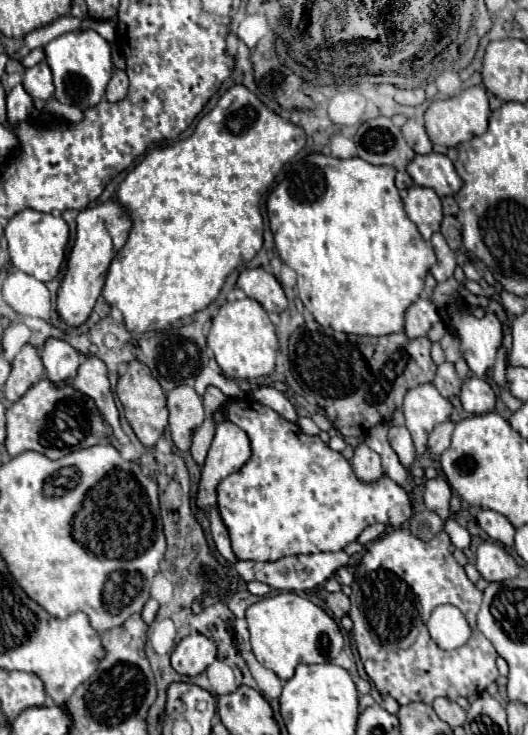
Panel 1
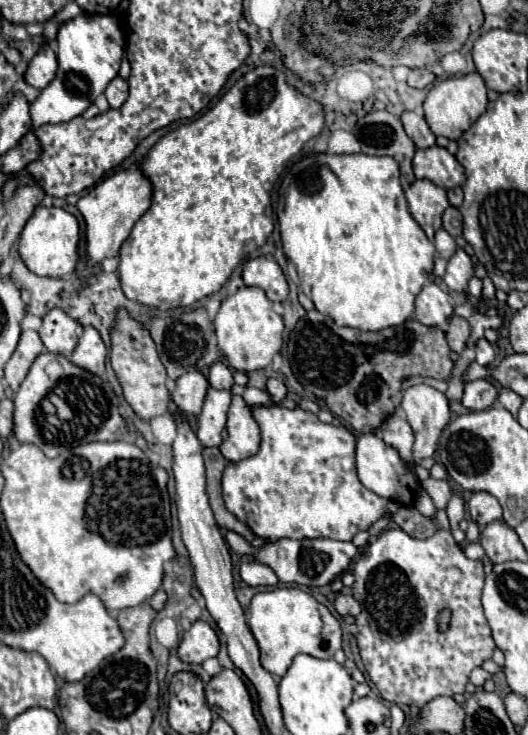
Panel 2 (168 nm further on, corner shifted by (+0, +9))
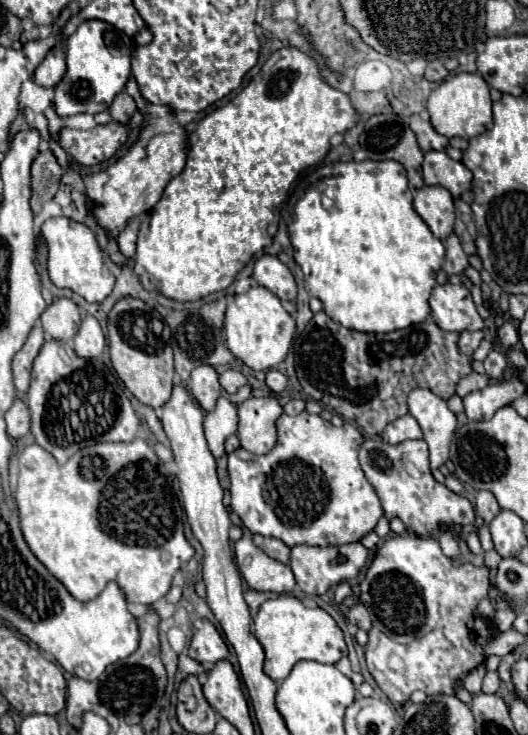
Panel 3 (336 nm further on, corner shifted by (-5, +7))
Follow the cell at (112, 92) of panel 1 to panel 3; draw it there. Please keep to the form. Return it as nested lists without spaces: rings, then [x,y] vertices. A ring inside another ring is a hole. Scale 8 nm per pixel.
[[[120,92],[120,94],[114,98],[112,106],[110,106],[112,118],[114,118],[116,122],[120,122],[120,124],[128,124],[128,122],[132,120],[134,112],[136,112],[136,102],[132,100],[132,96],[130,96],[128,92]]]

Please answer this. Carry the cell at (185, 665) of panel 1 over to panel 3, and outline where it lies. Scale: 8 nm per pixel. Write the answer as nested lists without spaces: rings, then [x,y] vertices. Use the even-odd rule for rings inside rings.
[[[204,620],[202,626],[194,632],[190,642],[190,656],[198,662],[218,662],[228,656],[228,646],[210,620]]]

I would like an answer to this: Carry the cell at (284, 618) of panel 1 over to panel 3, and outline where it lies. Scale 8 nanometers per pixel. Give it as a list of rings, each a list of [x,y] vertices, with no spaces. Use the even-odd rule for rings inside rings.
[[[278,596],[266,600],[254,618],[254,636],[266,652],[264,674],[274,682],[282,682],[296,662],[314,660],[322,664],[336,664],[348,654],[344,634],[334,622],[334,618],[322,608],[308,608],[294,596]]]

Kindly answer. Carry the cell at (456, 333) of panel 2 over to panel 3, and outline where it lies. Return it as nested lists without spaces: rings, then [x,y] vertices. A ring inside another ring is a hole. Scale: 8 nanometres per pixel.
[[[478,330],[478,332],[462,332],[460,334],[460,340],[458,340],[460,352],[464,352],[466,356],[472,356],[472,352],[480,346],[482,338],[484,338],[484,332],[482,330]]]

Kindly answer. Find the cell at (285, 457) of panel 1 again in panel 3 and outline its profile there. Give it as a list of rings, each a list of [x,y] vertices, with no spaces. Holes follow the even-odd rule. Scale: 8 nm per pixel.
[[[282,414],[278,418],[278,444],[268,454],[252,456],[240,448],[228,456],[232,510],[252,534],[280,538],[288,546],[358,542],[374,530],[384,514],[358,464],[362,440],[362,434],[348,422],[336,428],[316,414]]]

